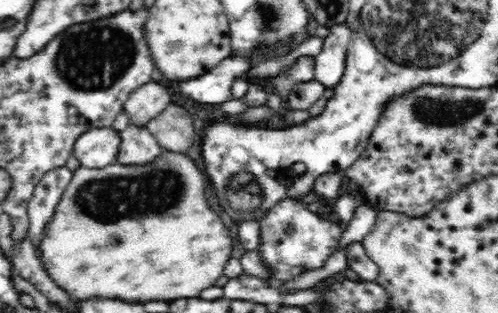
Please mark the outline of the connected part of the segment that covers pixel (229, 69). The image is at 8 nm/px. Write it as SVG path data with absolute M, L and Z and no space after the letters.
M230 56L202 76L180 82L182 94L204 104L220 104L230 99L230 89L236 78L244 78L252 68L251 59L244 56Z

